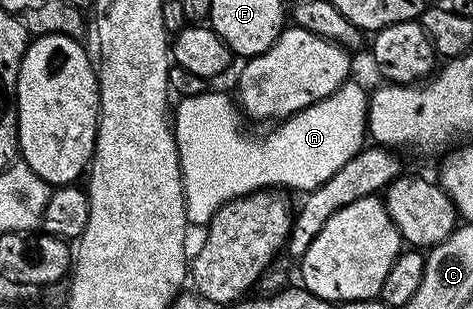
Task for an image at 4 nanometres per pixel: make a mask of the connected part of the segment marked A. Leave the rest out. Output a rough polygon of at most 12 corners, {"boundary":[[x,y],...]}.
{"boundary":[[368,90],[267,134],[208,91],[174,106],[187,220],[259,190],[321,187],[368,140]]}

